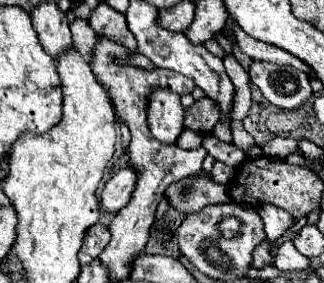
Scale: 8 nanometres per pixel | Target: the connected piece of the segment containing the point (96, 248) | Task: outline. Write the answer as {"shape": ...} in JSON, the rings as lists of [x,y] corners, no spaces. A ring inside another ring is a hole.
{"shape":[[[97,223],[97,225],[93,225],[93,227],[87,229],[81,251],[87,253],[87,255],[91,255],[91,257],[97,257],[105,249],[105,245],[109,243],[109,237],[111,237],[109,229],[105,225]]]}

